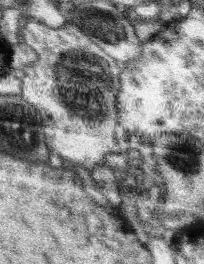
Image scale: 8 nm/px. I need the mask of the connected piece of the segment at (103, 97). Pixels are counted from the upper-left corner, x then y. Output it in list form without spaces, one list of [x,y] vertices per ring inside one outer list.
[[[29,19],[21,34],[23,42],[28,44],[38,57],[35,62],[23,68],[25,74],[21,78],[20,94],[45,116],[42,127],[47,146],[61,158],[73,164],[81,164],[90,170],[103,163],[107,154],[125,154],[129,149],[129,134],[118,128],[116,114],[116,98],[120,89],[119,75],[122,72],[119,62],[93,44],[72,22],[67,21],[65,26],[51,28],[35,19]]]

